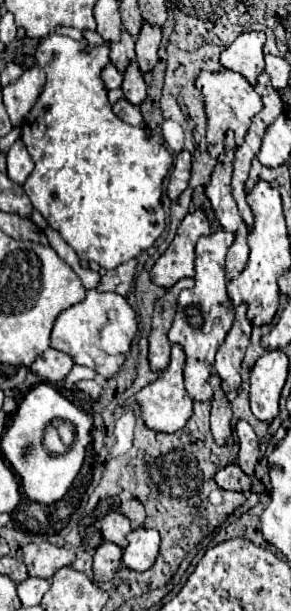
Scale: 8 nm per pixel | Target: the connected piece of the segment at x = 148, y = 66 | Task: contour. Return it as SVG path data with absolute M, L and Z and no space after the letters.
M150 23L142 25L142 31L136 39L136 61L144 73L152 71L152 67L158 61L156 53L158 53L160 39L162 39L162 31L158 27L154 27Z

